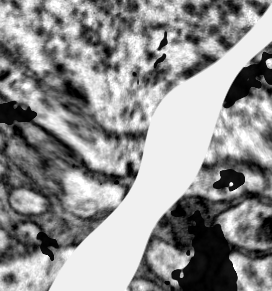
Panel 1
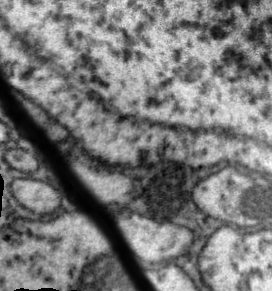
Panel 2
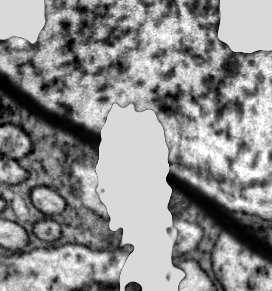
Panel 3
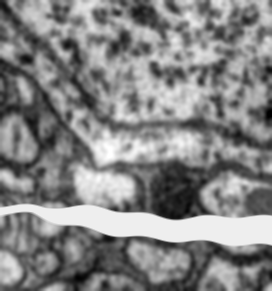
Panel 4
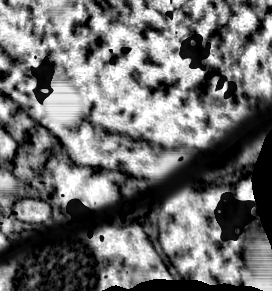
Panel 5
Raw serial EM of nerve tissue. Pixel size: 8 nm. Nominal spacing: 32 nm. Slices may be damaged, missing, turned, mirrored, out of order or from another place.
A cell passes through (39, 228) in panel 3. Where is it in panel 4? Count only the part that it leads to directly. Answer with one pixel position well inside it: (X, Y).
(47, 263)

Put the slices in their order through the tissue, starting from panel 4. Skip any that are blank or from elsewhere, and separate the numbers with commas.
4, 5, 1, 2, 3

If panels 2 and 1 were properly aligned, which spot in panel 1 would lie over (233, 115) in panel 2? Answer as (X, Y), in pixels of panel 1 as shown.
(240, 144)

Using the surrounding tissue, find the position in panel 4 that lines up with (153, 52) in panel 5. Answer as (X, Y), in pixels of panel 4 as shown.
(172, 47)

